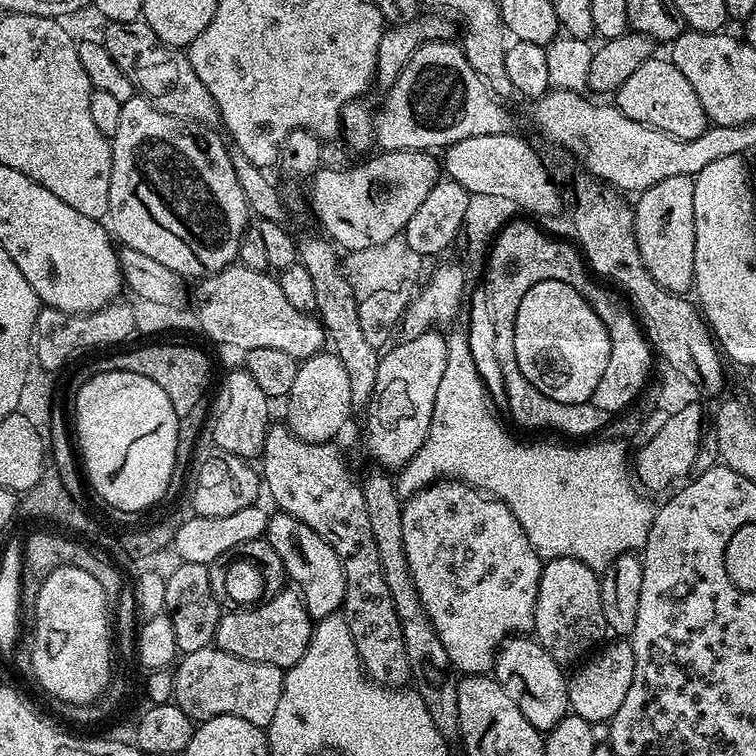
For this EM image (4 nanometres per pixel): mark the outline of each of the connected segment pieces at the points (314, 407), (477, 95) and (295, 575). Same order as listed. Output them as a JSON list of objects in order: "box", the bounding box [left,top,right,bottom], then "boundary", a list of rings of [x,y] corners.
[{"box":[286,350,354,444],"boundary":[[[325,350],[312,356],[308,360],[299,361],[296,373],[294,374],[294,386],[290,386],[286,397],[288,403],[288,420],[286,427],[300,440],[311,444],[326,444],[335,441],[343,430],[344,424],[349,423],[354,401],[350,390],[350,378],[346,374],[346,366],[342,364],[338,356],[331,351]]]},{"box":[374,40,506,152],"boundary":[[[433,40],[430,44],[422,44],[420,45],[419,50],[415,52],[412,56],[408,57],[408,65],[402,69],[400,75],[396,77],[395,82],[393,82],[392,87],[387,89],[386,95],[388,96],[384,100],[384,105],[381,106],[380,112],[378,108],[378,115],[374,124],[374,140],[377,145],[385,152],[397,152],[398,150],[406,150],[407,152],[422,152],[425,150],[443,150],[445,148],[449,148],[454,142],[462,142],[462,138],[478,138],[479,136],[485,136],[486,134],[498,134],[499,132],[505,131],[506,125],[504,125],[504,112],[500,109],[501,101],[497,99],[495,95],[490,91],[488,83],[485,82],[483,76],[479,76],[479,74],[474,70],[474,66],[470,66],[470,62],[464,56],[463,47],[459,43],[456,42],[445,42],[443,40]]]},{"box":[264,510,346,622],"boundary":[[[279,510],[273,511],[268,517],[268,525],[264,531],[268,544],[274,546],[274,551],[278,553],[278,558],[282,558],[284,563],[284,575],[289,581],[292,580],[301,596],[304,604],[308,607],[313,621],[319,622],[327,616],[337,615],[341,611],[344,603],[344,591],[346,582],[344,581],[344,561],[324,539],[306,522],[298,522],[290,514]]]}]

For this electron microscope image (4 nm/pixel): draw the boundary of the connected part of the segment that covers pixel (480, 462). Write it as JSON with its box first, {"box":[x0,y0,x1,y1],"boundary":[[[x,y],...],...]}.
{"box":[398,327,654,570],"boundary":[[[453,327],[452,333],[447,333],[446,340],[446,370],[443,371],[442,382],[439,383],[437,398],[434,401],[434,412],[432,421],[430,422],[429,434],[425,440],[425,444],[412,458],[407,465],[399,469],[398,488],[401,493],[411,494],[417,492],[420,488],[425,488],[427,484],[431,484],[437,478],[455,478],[462,480],[466,484],[471,484],[473,488],[483,490],[485,493],[491,494],[496,499],[511,510],[514,518],[518,518],[518,522],[522,526],[522,530],[526,530],[526,534],[530,538],[530,542],[534,546],[534,550],[540,553],[541,557],[551,558],[553,556],[565,556],[572,558],[578,562],[582,562],[590,568],[603,570],[609,564],[616,561],[617,556],[621,554],[632,554],[637,550],[643,549],[644,543],[648,540],[650,534],[650,526],[654,515],[654,504],[651,504],[645,493],[638,487],[637,481],[634,479],[633,473],[630,471],[630,452],[628,452],[623,443],[619,440],[609,440],[607,438],[597,439],[595,442],[572,442],[567,448],[564,444],[523,444],[520,440],[515,440],[502,425],[496,421],[494,413],[488,409],[488,392],[484,389],[484,380],[480,377],[480,368],[476,365],[476,356],[472,353],[472,344],[468,341],[468,332],[464,328]]]}

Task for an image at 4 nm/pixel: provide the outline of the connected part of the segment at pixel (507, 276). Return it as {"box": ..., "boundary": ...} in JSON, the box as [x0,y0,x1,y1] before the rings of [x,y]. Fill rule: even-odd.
{"box":[484,219,654,430],"boundary":[[[520,219],[508,221],[491,241],[490,251],[487,253],[488,281],[484,284],[488,291],[488,312],[492,315],[492,352],[496,355],[496,368],[504,383],[509,414],[524,428],[547,430],[551,424],[560,424],[560,412],[554,412],[554,400],[546,398],[542,390],[526,382],[526,378],[518,370],[518,358],[514,358],[514,322],[518,314],[518,302],[522,302],[522,294],[526,294],[530,286],[550,279],[574,286],[574,290],[578,290],[582,298],[586,298],[594,314],[602,318],[602,326],[606,326],[606,334],[610,334],[610,362],[606,362],[606,370],[590,402],[598,406],[598,410],[606,410],[610,414],[623,412],[625,408],[635,404],[637,396],[649,383],[648,375],[652,372],[652,360],[654,361],[654,349],[648,343],[648,337],[640,327],[636,313],[619,291],[590,274],[583,255],[571,243],[568,245],[564,240],[555,240],[542,229],[535,228],[530,221]]]}

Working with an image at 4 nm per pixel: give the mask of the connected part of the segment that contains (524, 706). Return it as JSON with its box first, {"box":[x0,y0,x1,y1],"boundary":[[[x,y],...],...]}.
{"box":[494,638,569,734],"boundary":[[[512,638],[500,649],[494,665],[494,679],[514,698],[518,710],[526,717],[526,722],[542,734],[552,731],[563,716],[569,715],[568,676],[565,669],[541,644],[532,638]]]}

